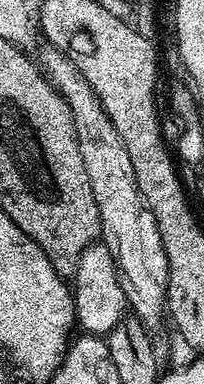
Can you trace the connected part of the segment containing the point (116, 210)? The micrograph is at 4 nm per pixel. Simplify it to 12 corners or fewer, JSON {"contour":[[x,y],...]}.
{"contour":[[42,65],[72,112],[128,309],[156,331],[168,260],[130,151],[82,71]]}

